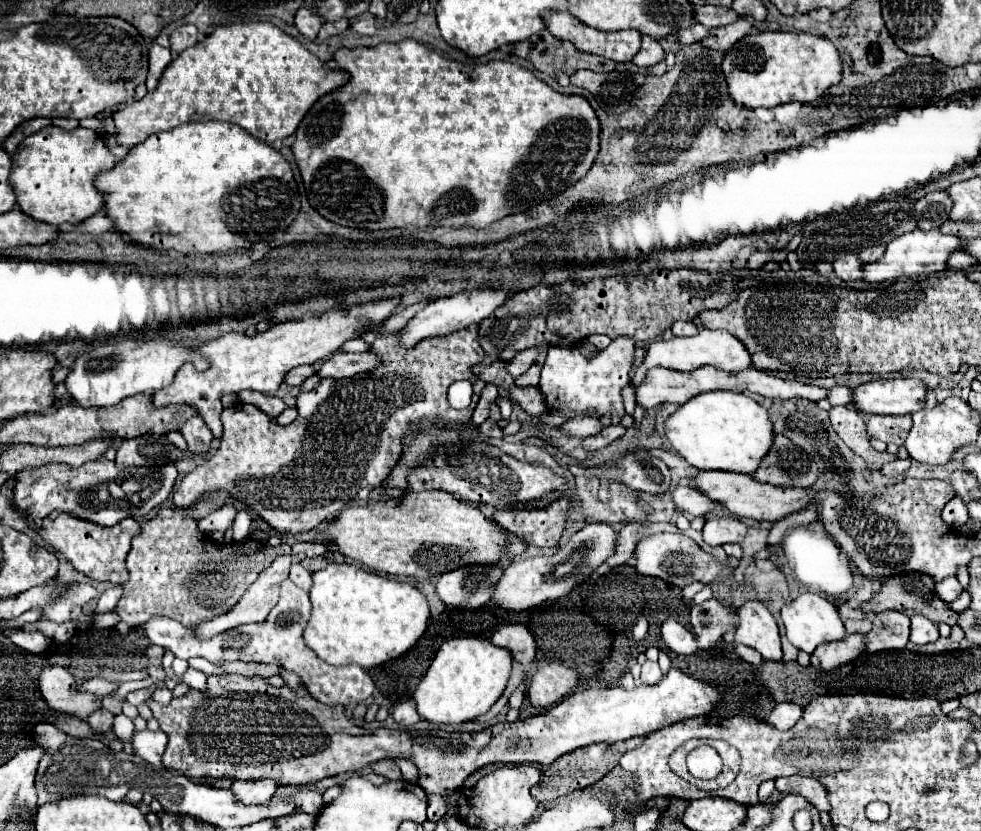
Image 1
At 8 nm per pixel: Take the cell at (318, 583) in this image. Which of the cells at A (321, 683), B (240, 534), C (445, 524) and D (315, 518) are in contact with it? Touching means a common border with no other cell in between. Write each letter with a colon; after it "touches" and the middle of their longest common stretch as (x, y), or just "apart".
A: touches (314, 651)
B: apart
C: touches (367, 568)
D: apart

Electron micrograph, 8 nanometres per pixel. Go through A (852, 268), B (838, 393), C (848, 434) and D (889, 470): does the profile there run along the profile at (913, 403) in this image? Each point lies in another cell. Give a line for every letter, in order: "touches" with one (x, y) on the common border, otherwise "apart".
A: apart
B: touches (853, 397)
C: touches (858, 410)
D: apart

